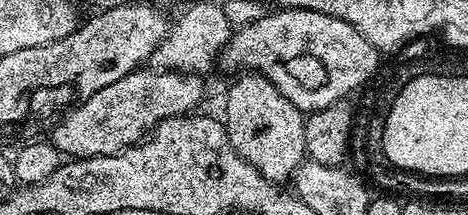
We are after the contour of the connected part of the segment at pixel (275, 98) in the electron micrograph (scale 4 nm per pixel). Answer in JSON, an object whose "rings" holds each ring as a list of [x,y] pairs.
{"rings":[[[245,74],[229,88],[225,96],[225,116],[223,123],[231,146],[252,166],[263,178],[274,184],[284,185],[284,180],[292,181],[301,165],[306,163],[305,155],[305,116],[295,107],[265,76],[260,74]]]}

